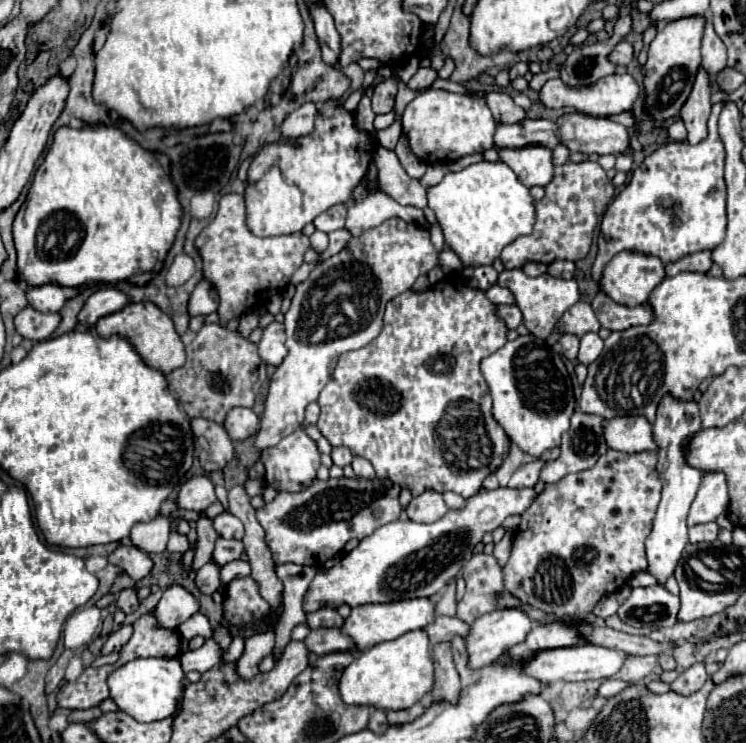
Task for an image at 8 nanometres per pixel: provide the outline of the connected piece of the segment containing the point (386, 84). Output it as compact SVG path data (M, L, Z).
M386 78L372 90L372 110L376 114L390 112L394 108L394 96L398 92L398 78Z

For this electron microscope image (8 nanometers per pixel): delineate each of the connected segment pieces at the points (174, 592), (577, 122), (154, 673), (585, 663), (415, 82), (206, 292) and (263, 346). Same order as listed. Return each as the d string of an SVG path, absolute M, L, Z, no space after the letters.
M174 584L162 594L156 606L156 618L158 618L158 624L164 628L178 628L198 610L200 610L198 598L190 594L184 586Z
M562 114L558 120L560 142L572 152L622 154L630 146L628 128L608 118L588 118L584 114Z
M138 658L120 668L116 668L110 678L110 698L118 704L118 708L130 714L138 722L156 722L170 718L178 712L178 704L184 696L184 670L176 658Z
M584 644L584 646L574 646L574 648L558 648L558 650L546 650L546 652L538 652L526 666L524 672L546 682L552 684L556 680L566 680L566 682L578 682L578 680L594 680L594 678L610 678L614 676L622 664L626 662L628 654L612 650L612 648L604 648L604 646L592 646L592 644Z
M428 66L428 68L420 68L420 70L410 78L408 88L416 90L416 92L426 90L426 88L430 88L430 84L432 84L436 78L438 78L438 74L436 74L436 70L432 70L430 66Z
M200 280L190 296L188 302L188 312L190 316L198 316L198 314L210 314L218 310L218 296L216 296L216 288L212 286L212 282L208 280Z
M272 322L264 328L264 334L262 334L262 340L258 342L258 354L260 358L266 362L266 364L274 364L278 366L288 350L284 346L286 342L286 334L284 334L284 326L280 322Z

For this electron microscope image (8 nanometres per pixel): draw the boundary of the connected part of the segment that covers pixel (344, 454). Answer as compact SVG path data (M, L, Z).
M340 446L340 448L334 448L334 450L332 450L332 460L334 460L336 466L344 468L346 464L352 462L352 454L350 454L348 448L342 448L342 446Z

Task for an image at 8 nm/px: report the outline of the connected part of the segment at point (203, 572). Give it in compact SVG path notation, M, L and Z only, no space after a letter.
M208 562L204 564L198 572L196 572L196 586L204 592L204 594L214 594L220 586L220 566L216 562Z

